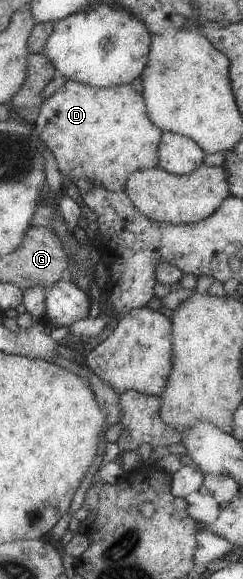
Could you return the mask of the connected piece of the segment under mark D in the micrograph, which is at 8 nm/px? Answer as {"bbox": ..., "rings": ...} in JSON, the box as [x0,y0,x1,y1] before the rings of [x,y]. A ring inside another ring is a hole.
{"bbox":[34,79,162,191],"rings":[[[68,79],[52,96],[44,99],[34,122],[35,130],[55,156],[57,166],[67,181],[84,178],[101,183],[110,191],[125,191],[131,174],[139,169],[159,166],[162,130],[149,120],[143,97],[133,90],[131,83],[99,88]]]}

